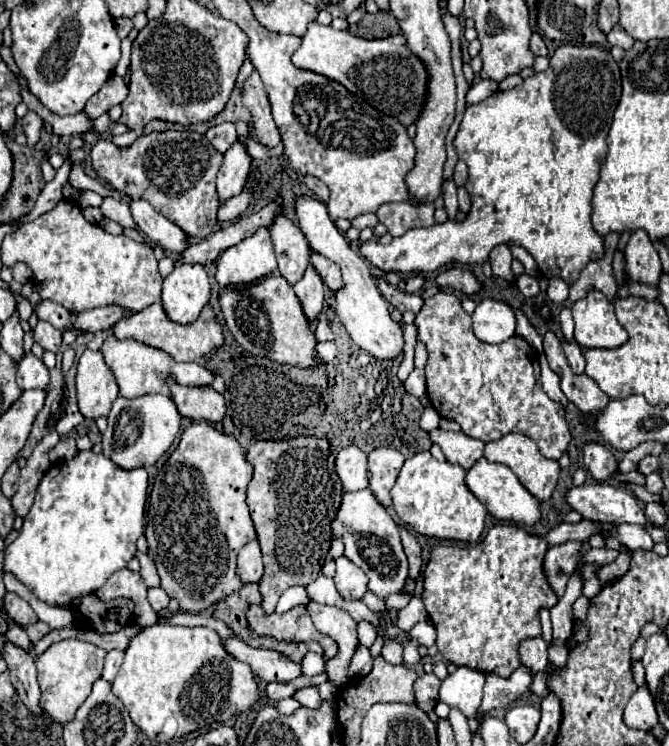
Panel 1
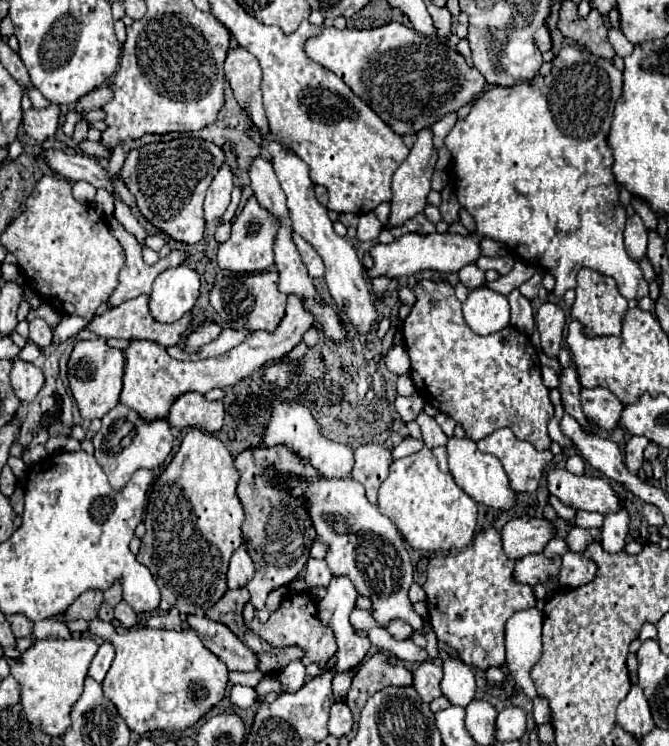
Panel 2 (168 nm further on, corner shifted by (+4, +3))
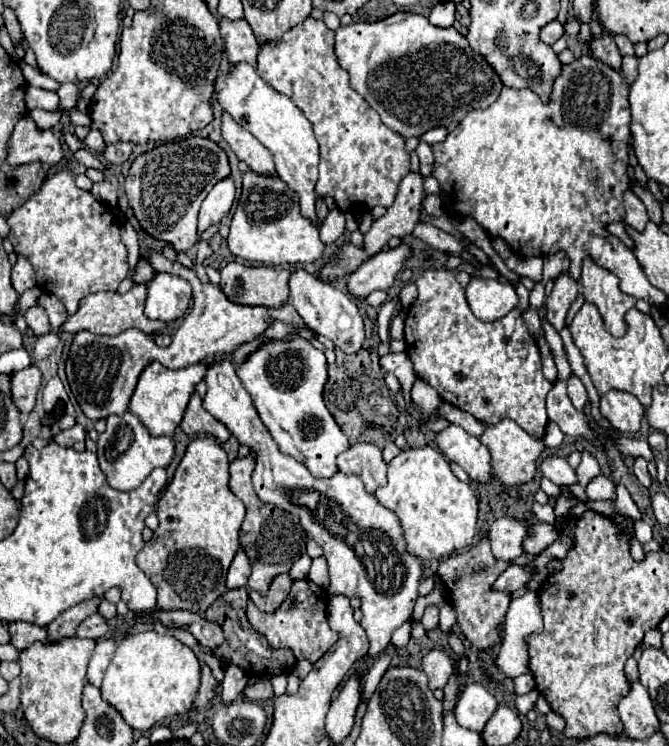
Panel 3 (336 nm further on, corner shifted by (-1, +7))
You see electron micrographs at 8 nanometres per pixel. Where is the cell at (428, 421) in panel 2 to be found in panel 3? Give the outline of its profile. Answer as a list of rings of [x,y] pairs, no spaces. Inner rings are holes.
[[[416,378],[416,382],[412,384],[412,390],[410,390],[410,398],[416,406],[420,406],[424,412],[432,412],[436,410],[440,404],[442,404],[442,398],[440,394],[422,378]]]

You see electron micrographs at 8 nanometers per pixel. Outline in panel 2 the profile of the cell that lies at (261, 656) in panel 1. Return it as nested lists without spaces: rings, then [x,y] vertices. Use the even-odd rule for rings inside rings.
[[[187,616],[189,628],[197,630],[203,644],[227,664],[231,672],[253,672],[259,668],[259,656],[251,652],[225,624],[205,616]]]

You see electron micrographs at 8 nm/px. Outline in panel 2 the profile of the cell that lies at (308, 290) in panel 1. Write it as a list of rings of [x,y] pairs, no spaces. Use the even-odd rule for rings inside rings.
[[[291,294],[289,296],[289,302],[287,302],[287,314],[285,318],[281,320],[279,328],[269,334],[269,332],[253,332],[247,340],[243,340],[239,346],[235,346],[233,350],[221,354],[219,358],[205,358],[205,360],[195,360],[195,362],[179,362],[179,360],[173,360],[167,350],[163,346],[159,346],[157,342],[149,342],[149,340],[131,340],[129,348],[123,352],[125,354],[125,374],[123,374],[123,390],[121,390],[121,402],[127,404],[129,408],[133,408],[135,412],[139,412],[139,416],[143,416],[145,420],[155,420],[155,418],[167,418],[169,416],[169,406],[173,404],[175,396],[181,396],[185,392],[209,392],[213,388],[229,388],[233,386],[237,380],[249,376],[255,368],[263,366],[265,362],[273,362],[285,354],[289,354],[301,340],[303,340],[303,334],[313,326],[315,322],[315,316],[313,312],[309,312],[305,308],[305,298],[297,296],[297,294]]]

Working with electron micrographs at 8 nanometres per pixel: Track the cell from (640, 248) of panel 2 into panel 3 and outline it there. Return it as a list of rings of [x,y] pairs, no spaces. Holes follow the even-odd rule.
[[[632,190],[624,192],[624,210],[626,210],[624,222],[636,230],[644,230],[644,226],[648,222],[648,214],[646,214],[642,200]]]

